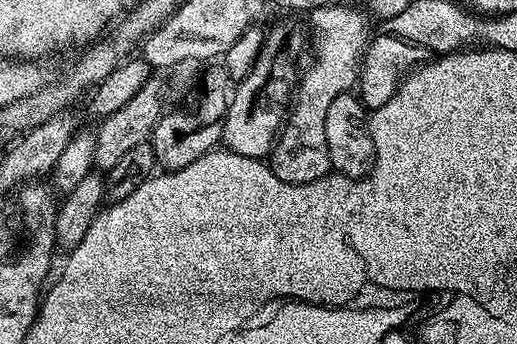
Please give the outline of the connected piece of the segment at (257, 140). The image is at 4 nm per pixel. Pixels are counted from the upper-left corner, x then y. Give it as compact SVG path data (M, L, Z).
M276 26L267 31L258 60L244 78L235 83L220 137L223 149L247 158L267 159L286 121L286 111L298 85L296 57L306 46L306 30L300 26Z

